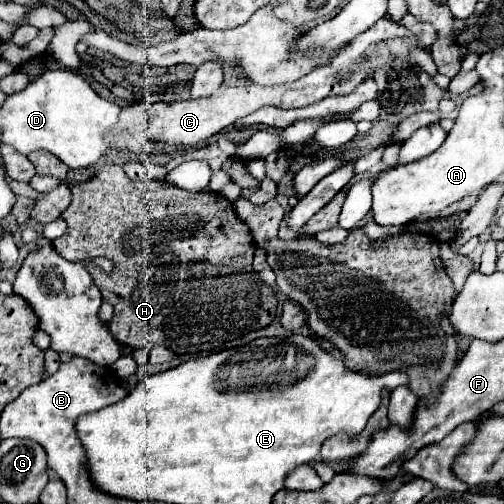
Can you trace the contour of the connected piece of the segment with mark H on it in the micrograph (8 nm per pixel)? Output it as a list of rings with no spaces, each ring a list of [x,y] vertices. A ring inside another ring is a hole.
[[[113,163],[103,165],[91,181],[71,187],[71,193],[73,193],[73,201],[67,207],[67,211],[61,215],[67,221],[67,233],[63,237],[55,239],[53,245],[65,259],[93,259],[93,257],[113,259],[115,271],[111,275],[95,273],[95,285],[99,287],[103,301],[111,303],[115,309],[113,319],[107,323],[107,329],[117,343],[127,345],[131,349],[147,349],[147,351],[153,345],[163,345],[179,357],[205,357],[205,355],[211,355],[215,351],[223,351],[225,343],[235,341],[251,331],[261,329],[261,327],[267,327],[275,319],[275,315],[277,315],[275,289],[269,287],[267,283],[263,283],[259,279],[259,275],[253,271],[253,267],[251,267],[253,253],[255,253],[253,237],[249,233],[249,227],[245,227],[245,223],[241,219],[237,219],[237,215],[233,211],[233,203],[227,201],[223,195],[219,195],[219,193],[191,193],[191,191],[179,189],[175,185],[169,185],[167,181],[151,181],[151,179],[131,181],[127,177],[127,173],[123,171],[123,167],[113,165]]]

